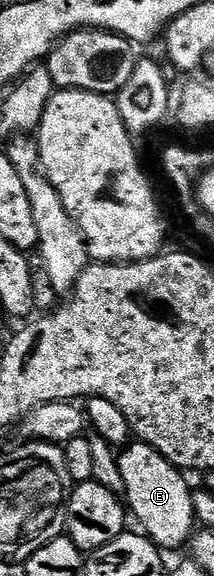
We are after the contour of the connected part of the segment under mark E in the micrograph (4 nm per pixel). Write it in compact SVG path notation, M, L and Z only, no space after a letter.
M128 444L118 454L118 458L121 479L125 479L125 505L130 516L139 520L138 528L154 541L160 550L179 549L182 545L184 548L197 529L191 498L193 489L192 486L187 486L187 481L183 478L186 476L151 445Z

